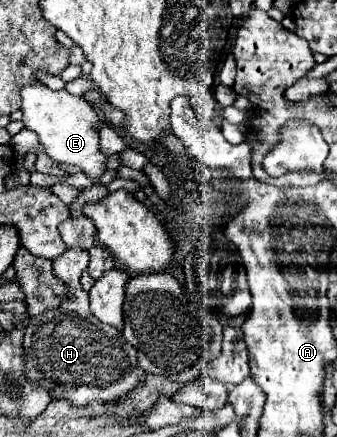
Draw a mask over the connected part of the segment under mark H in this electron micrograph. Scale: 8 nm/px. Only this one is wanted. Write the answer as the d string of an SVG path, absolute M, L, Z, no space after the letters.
M67 248L61 256L53 258L53 272L65 282L67 300L61 308L31 318L23 338L27 378L43 386L53 398L63 398L77 406L91 404L93 400L119 400L129 388L137 388L145 380L145 372L137 364L135 348L121 332L101 324L89 310L89 296L79 284L87 262L89 252L83 248Z

